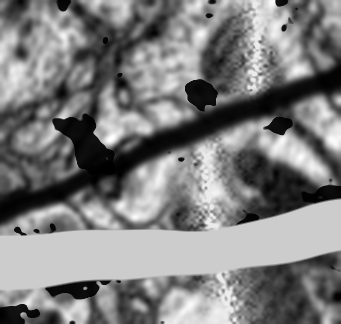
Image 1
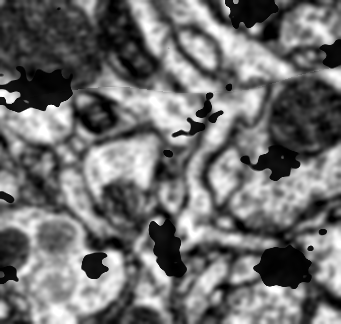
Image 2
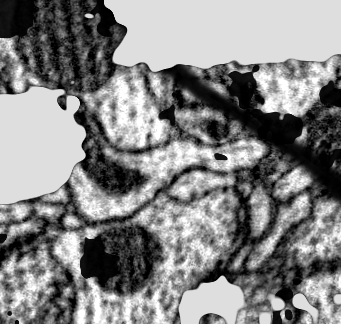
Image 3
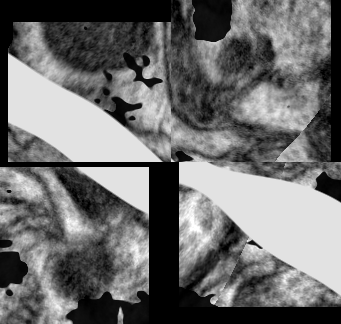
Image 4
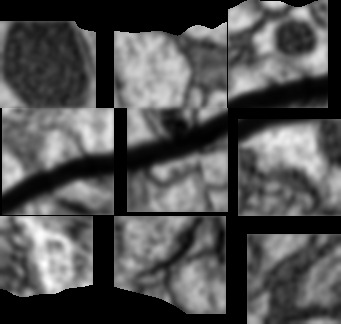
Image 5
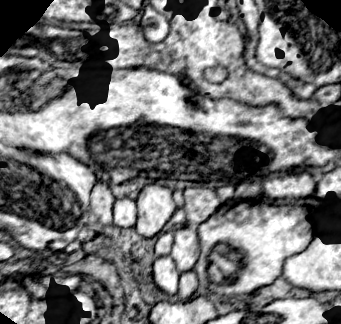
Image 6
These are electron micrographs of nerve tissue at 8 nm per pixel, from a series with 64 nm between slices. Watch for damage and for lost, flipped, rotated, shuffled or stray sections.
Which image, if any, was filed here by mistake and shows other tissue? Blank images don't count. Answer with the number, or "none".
6

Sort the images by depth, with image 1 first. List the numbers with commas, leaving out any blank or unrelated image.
1, 2, 3, 4, 5

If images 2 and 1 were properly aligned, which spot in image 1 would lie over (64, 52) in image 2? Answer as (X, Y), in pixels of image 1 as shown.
(260, 294)

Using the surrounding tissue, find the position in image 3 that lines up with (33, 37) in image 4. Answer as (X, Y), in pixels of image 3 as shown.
(5, 47)

